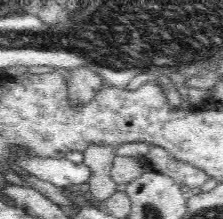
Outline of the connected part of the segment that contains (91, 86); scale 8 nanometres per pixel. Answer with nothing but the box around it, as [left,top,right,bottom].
[69,68,105,107]

